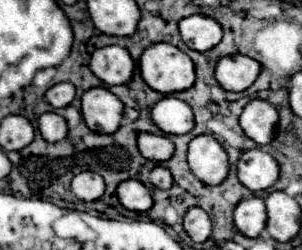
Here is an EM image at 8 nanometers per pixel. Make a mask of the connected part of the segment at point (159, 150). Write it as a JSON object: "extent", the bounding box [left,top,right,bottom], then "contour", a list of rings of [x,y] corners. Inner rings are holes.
{"extent":[138,132,174,162],"contour":[[[142,132],[138,136],[138,150],[144,158],[154,160],[154,162],[164,162],[172,156],[174,152],[174,144],[168,140],[168,136],[164,134],[150,134],[150,132]]]}

